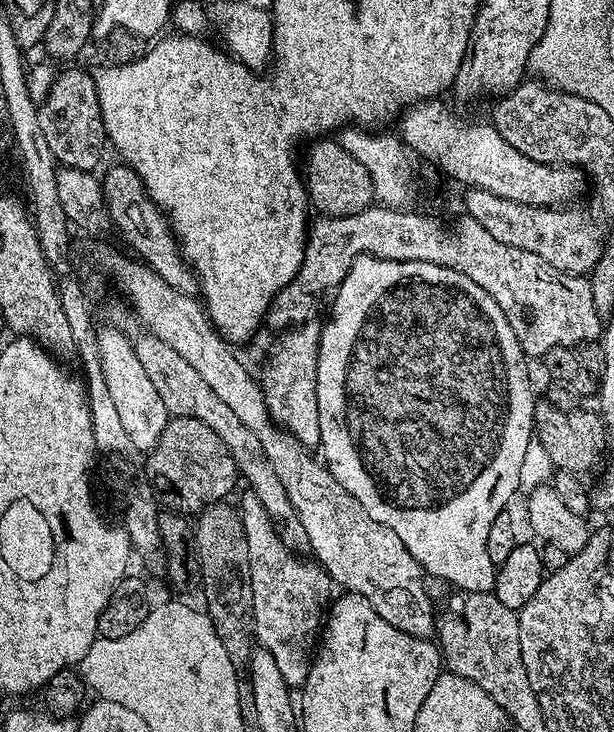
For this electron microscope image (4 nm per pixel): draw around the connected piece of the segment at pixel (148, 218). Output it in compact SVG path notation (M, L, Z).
M116 162L116 165L102 176L102 183L104 205L111 227L120 231L121 238L128 243L129 250L133 252L129 253L154 269L158 278L174 286L174 290L195 293L198 288L196 277L184 257L180 255L176 237L172 235L172 225L169 224L168 217L157 208L156 203L148 197L148 191L144 189L144 183L138 178L136 171L123 162Z

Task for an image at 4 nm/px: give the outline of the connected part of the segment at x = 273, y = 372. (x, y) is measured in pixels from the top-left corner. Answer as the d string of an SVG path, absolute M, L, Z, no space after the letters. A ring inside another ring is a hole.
M309 322L287 329L284 336L272 348L268 365L262 376L262 391L268 414L279 427L291 434L299 444L312 450L320 442L318 422L318 394L316 393L316 371L320 349L320 328Z

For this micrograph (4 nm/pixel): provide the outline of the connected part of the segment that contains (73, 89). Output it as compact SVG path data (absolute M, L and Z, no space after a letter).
M68 66L63 70L57 71L56 80L50 86L46 98L38 104L39 114L38 123L42 126L43 137L50 146L50 152L56 159L57 165L83 172L92 172L100 164L100 155L106 152L106 137L104 135L104 123L102 122L102 110L98 106L98 90L96 89L95 75L90 71L83 72L80 68Z

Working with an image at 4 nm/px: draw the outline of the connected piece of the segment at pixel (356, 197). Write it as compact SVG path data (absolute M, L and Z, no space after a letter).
M332 138L317 139L309 148L312 149L308 157L302 160L302 175L311 207L315 211L317 208L320 216L346 218L352 214L362 214L362 210L373 207L376 200L374 182L358 158L354 158Z

